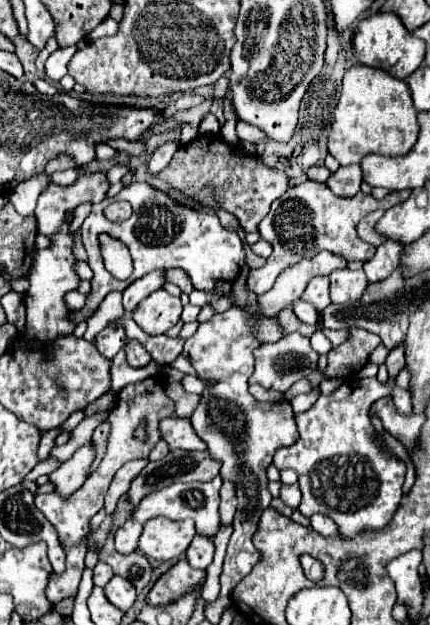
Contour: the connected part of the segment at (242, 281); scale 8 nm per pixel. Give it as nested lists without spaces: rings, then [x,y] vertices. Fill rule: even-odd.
[[[133,182],[131,186],[125,186],[115,200],[127,200],[133,206],[133,216],[127,222],[121,224],[113,224],[109,220],[103,218],[103,208],[105,204],[109,204],[107,200],[103,200],[101,204],[95,204],[91,214],[85,218],[83,226],[81,226],[81,236],[83,236],[83,244],[87,250],[87,264],[93,270],[93,278],[91,278],[91,292],[87,296],[87,302],[81,310],[75,310],[69,318],[73,320],[73,324],[79,322],[87,322],[95,310],[99,308],[101,300],[109,294],[109,292],[123,292],[131,282],[135,282],[137,278],[145,276],[151,270],[159,270],[159,268],[183,268],[191,280],[193,286],[199,290],[209,290],[209,292],[219,292],[221,296],[229,296],[237,308],[247,308],[251,312],[257,310],[257,296],[249,292],[247,288],[247,278],[250,268],[245,260],[245,250],[239,236],[235,232],[227,232],[217,216],[211,214],[199,214],[193,212],[189,208],[177,206],[173,200],[169,200],[165,194],[153,190],[149,184],[141,184],[141,182]],[[107,232],[113,238],[119,238],[129,250],[131,250],[131,258],[133,258],[133,274],[125,280],[119,282],[115,280],[107,270],[103,270],[101,266],[101,254],[99,254],[99,234]]]

